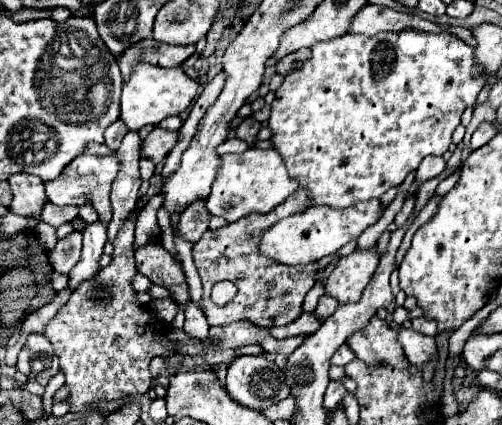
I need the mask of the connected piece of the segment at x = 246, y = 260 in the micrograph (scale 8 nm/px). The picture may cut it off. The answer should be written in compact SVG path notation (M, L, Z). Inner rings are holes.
M297 188L283 204L273 208L269 214L251 212L245 218L227 224L219 230L207 230L201 240L193 246L193 260L203 280L203 312L207 316L209 326L223 326L237 320L251 320L257 326L271 328L271 326L285 326L297 320L303 314L303 298L315 284L315 274L319 264L305 264L305 266L285 266L273 258L267 258L259 252L257 244L261 234L283 220L285 216L305 212L311 208L311 194L305 188ZM229 280L237 286L237 294L225 306L217 306L211 300L213 284Z

